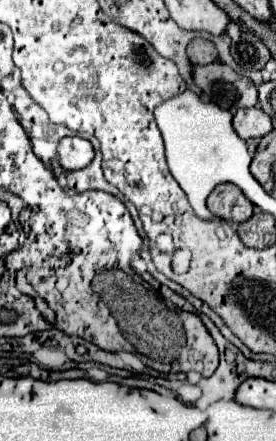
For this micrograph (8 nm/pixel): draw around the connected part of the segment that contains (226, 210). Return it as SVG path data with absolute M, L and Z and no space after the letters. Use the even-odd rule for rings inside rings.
M218 184L208 196L208 210L222 220L246 222L252 216L252 208L252 202L234 184Z

